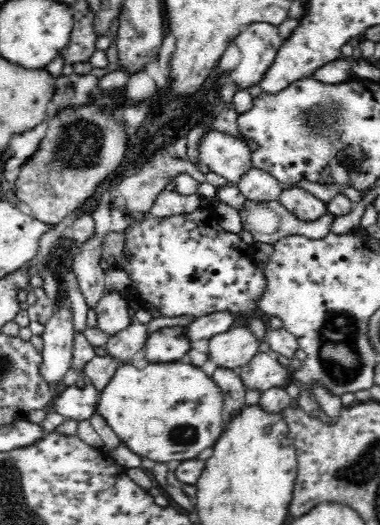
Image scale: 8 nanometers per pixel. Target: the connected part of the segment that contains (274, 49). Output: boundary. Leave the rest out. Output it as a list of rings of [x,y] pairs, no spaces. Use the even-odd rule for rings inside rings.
[[[254,22],[235,38],[243,54],[240,64],[227,79],[239,83],[242,90],[259,84],[264,73],[276,58],[285,38],[278,33],[278,25]]]

